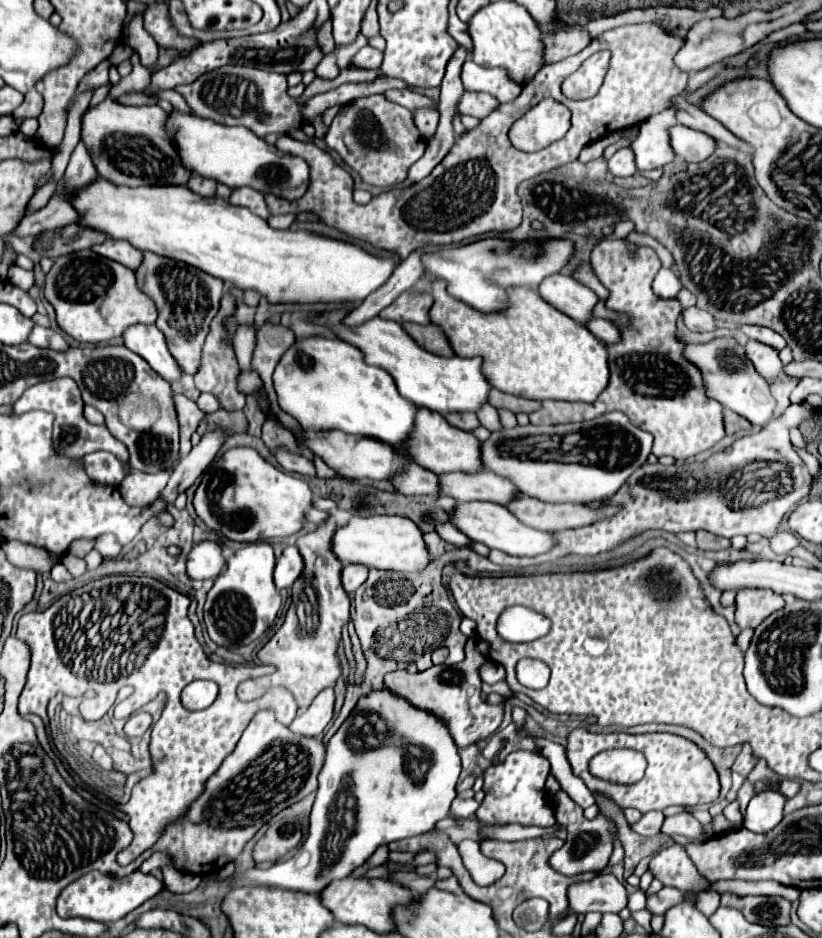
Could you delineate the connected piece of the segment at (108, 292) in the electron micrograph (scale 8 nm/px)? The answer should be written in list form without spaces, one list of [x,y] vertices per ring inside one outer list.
[[[92,250],[60,256],[46,274],[44,294],[56,310],[60,328],[80,342],[108,342],[120,338],[132,324],[156,324],[158,318],[154,300],[148,294],[142,294],[134,270],[120,262],[106,260]]]

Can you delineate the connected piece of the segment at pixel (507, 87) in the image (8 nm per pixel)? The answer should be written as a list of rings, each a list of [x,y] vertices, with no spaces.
[[[470,58],[462,66],[462,82],[466,90],[488,92],[498,102],[510,102],[522,92],[522,86],[510,80],[504,68],[484,68],[474,64]]]

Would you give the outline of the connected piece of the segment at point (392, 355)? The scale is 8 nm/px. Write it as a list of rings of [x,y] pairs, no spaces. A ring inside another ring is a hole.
[[[346,312],[322,314],[318,322],[330,326],[340,338],[360,348],[368,364],[384,368],[394,378],[400,396],[414,402],[418,408],[428,408],[446,416],[450,412],[478,412],[488,402],[492,386],[482,372],[482,358],[442,358],[432,354],[418,346],[398,322],[382,320],[380,316],[364,322],[362,326],[356,326],[354,330],[342,330],[342,326],[338,326],[342,314]]]

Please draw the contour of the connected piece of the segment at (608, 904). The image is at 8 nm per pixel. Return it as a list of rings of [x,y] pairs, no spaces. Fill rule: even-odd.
[[[600,872],[598,878],[594,878],[594,882],[580,882],[578,886],[570,886],[570,910],[576,914],[588,914],[588,912],[620,914],[620,910],[624,910],[626,904],[628,904],[628,892],[624,884],[620,884],[616,876],[606,872]]]

